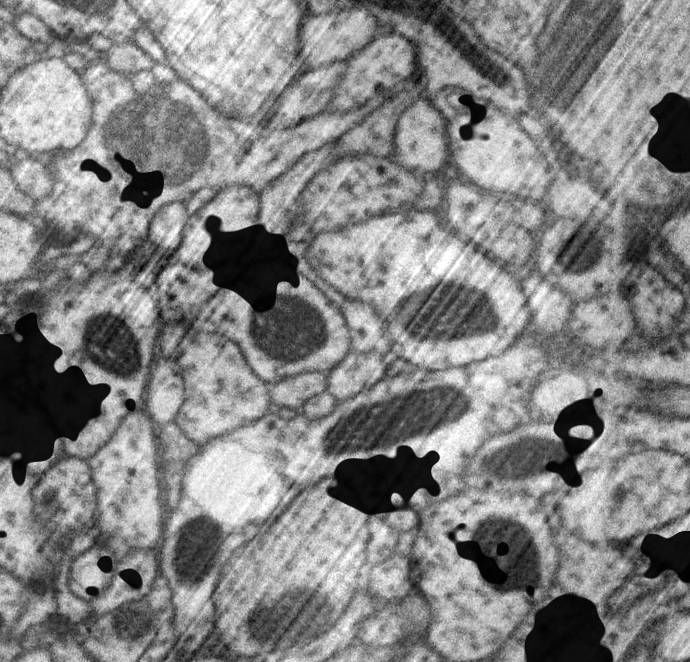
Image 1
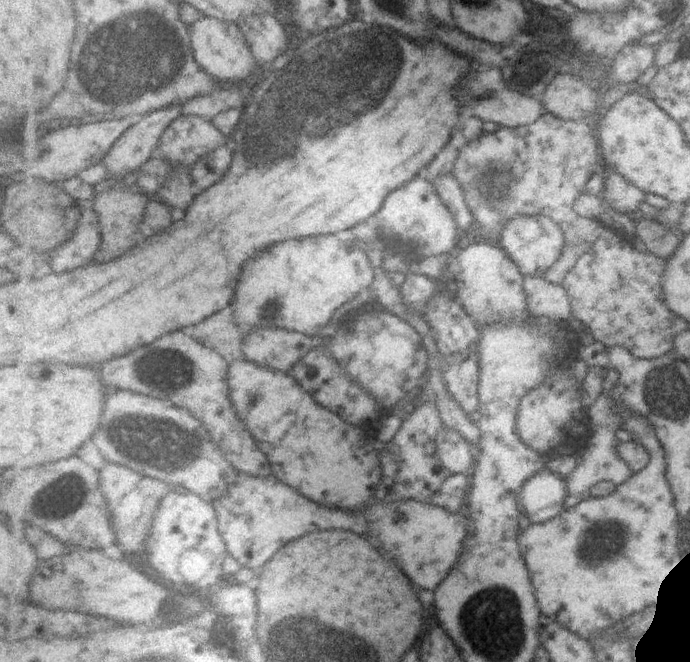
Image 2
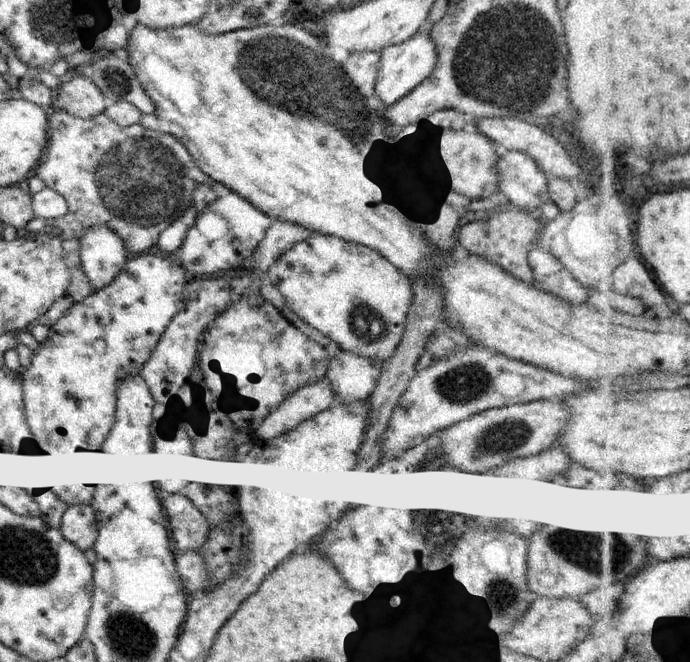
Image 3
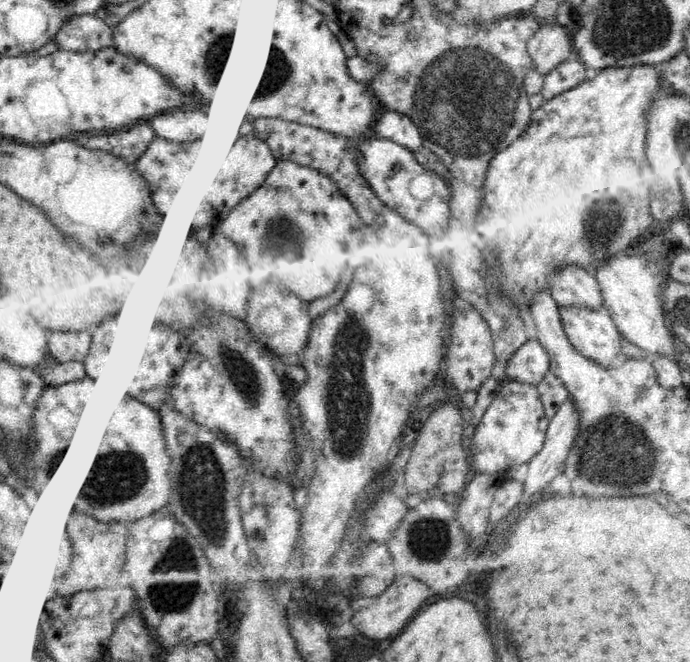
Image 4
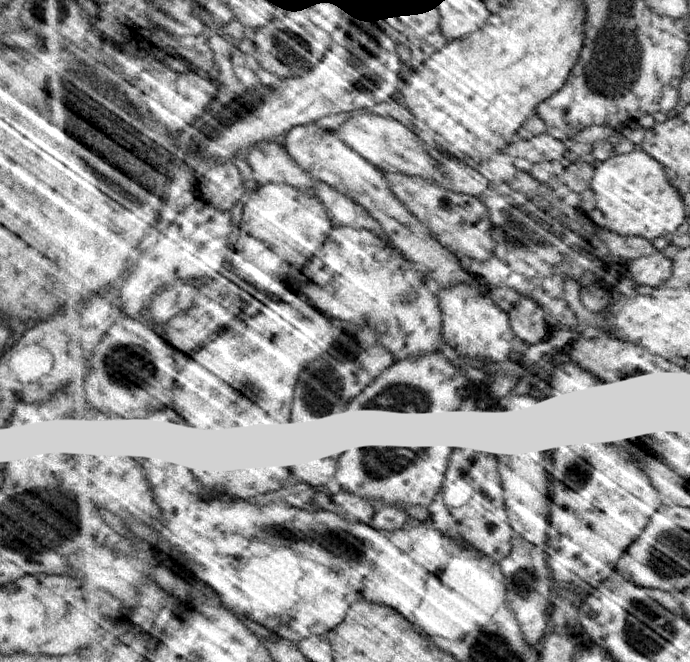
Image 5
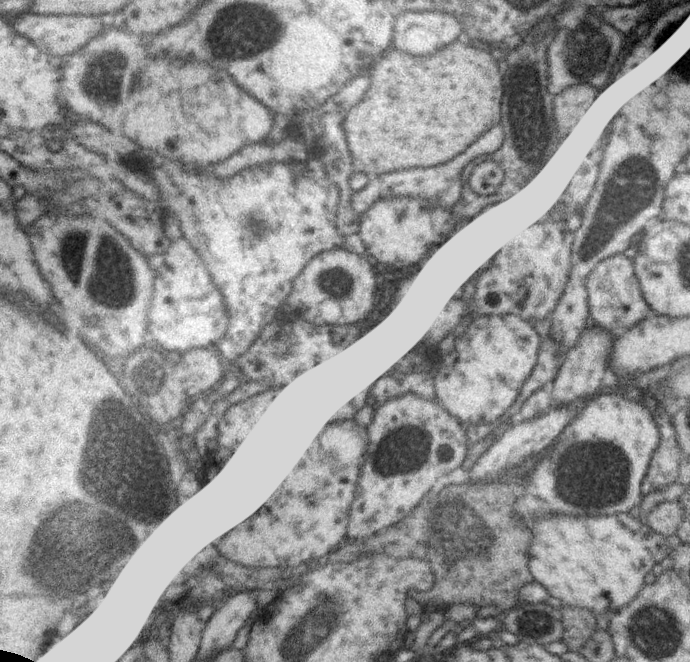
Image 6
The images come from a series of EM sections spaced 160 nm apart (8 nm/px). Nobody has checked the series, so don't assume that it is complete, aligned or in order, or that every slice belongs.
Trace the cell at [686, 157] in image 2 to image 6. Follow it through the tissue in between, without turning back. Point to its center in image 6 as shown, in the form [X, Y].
[597, 562]

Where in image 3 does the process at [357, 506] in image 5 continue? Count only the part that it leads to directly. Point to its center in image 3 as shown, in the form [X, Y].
[353, 379]

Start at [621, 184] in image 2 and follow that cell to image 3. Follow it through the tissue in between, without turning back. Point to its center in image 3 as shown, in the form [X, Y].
[13, 204]

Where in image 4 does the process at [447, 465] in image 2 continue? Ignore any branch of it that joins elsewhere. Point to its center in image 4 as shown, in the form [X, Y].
[177, 127]

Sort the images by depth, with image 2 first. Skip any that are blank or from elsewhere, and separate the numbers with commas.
2, 3, 4, 1, 5, 6

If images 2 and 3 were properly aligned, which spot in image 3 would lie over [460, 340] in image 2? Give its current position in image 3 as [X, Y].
[169, 342]

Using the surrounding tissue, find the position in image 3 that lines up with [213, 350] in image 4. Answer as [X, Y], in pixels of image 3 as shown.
[381, 462]

